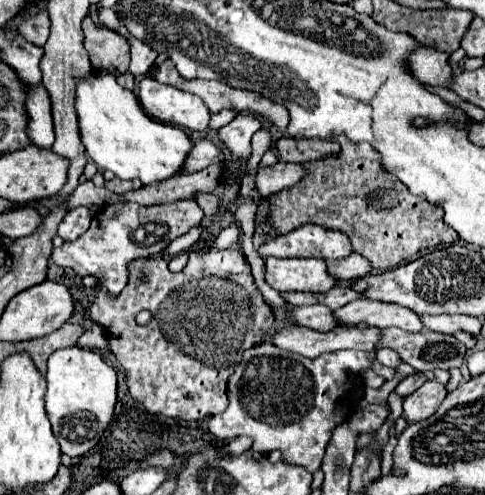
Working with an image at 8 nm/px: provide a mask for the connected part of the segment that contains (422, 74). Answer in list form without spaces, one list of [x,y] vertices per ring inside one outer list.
[[[418,47],[418,51],[410,55],[408,65],[414,77],[426,85],[448,89],[454,79],[454,71],[448,65],[448,53],[434,51],[432,47]]]

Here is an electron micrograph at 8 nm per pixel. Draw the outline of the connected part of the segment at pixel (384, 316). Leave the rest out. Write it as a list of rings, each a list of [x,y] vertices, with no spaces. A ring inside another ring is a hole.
[[[356,299],[348,303],[346,307],[340,307],[334,311],[340,323],[366,323],[370,327],[400,327],[404,331],[422,331],[422,319],[408,307],[396,305],[396,303],[382,303],[372,299]]]

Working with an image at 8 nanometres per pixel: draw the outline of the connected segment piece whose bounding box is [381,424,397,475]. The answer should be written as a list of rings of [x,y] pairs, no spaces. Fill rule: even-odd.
[[[394,424],[392,426],[392,429],[390,429],[389,441],[383,451],[383,458],[381,463],[381,475],[388,475],[388,473],[390,473],[393,465],[392,455],[396,445],[397,438],[395,436],[395,424]]]

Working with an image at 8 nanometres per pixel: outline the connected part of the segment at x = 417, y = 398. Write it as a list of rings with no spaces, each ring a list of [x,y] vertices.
[[[426,381],[420,389],[404,399],[404,413],[402,417],[406,423],[418,423],[426,417],[434,415],[440,403],[446,399],[446,387],[438,381]]]

